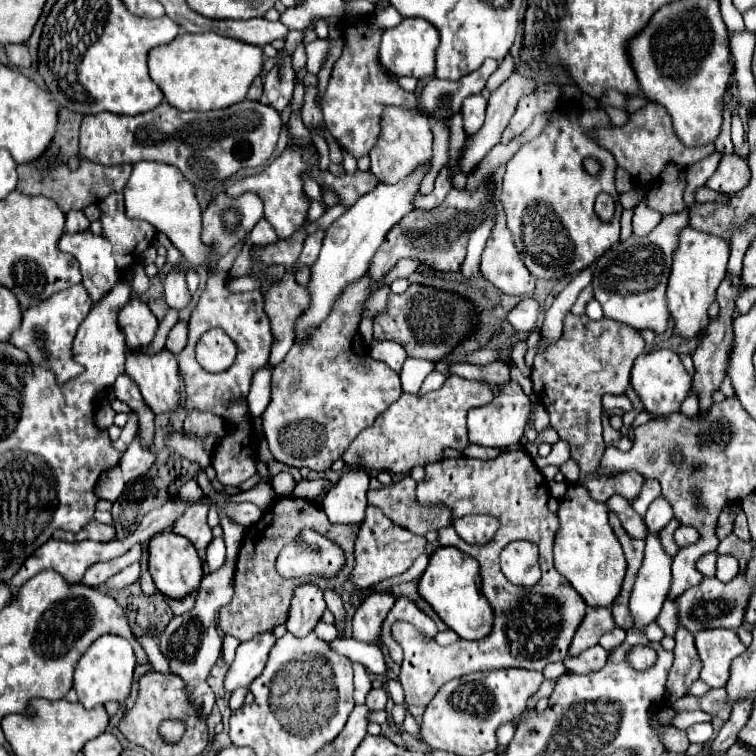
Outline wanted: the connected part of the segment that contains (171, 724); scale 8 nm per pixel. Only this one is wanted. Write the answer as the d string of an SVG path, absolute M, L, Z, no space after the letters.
M165 721L163 725L161 725L161 735L163 735L163 739L171 739L171 741L177 741L181 735L183 735L183 723L179 723L179 721Z

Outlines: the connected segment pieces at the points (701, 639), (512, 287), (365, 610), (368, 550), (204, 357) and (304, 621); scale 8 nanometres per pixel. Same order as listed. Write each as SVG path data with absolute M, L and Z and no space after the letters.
M703 629L695 633L695 645L703 661L701 679L709 687L725 687L731 661L745 651L733 629Z
M503 211L499 213L491 237L481 255L481 273L489 283L493 283L499 291L507 295L531 295L535 291L535 281L527 269L523 269L523 261L515 251L511 233L505 225Z
M387 591L383 593L371 593L355 611L353 615L353 639L357 641L379 641L381 637L381 627L385 617L395 605L395 597Z
M369 505L355 541L355 569L351 581L357 585L357 589L369 589L383 579L399 575L413 565L413 561L425 551L425 545L425 537L411 535L407 529L401 529L391 519L387 519L377 507Z
M209 329L203 333L195 351L199 365L209 373L225 371L237 355L235 343L227 337L227 333L223 333L223 329Z
M303 583L295 589L295 597L291 601L291 613L287 619L287 631L295 637L305 637L319 623L323 611L327 609L323 591L313 583Z

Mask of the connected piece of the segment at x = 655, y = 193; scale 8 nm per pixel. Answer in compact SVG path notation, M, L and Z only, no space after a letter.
M669 165L663 177L659 177L657 187L649 189L647 205L659 211L661 215L681 213L685 209L683 189L685 189L685 171L675 169L675 165Z

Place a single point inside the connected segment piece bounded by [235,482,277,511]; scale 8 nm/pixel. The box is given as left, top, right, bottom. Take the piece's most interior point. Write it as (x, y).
(262, 494)

